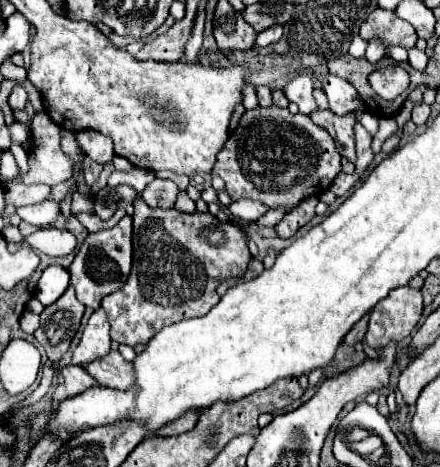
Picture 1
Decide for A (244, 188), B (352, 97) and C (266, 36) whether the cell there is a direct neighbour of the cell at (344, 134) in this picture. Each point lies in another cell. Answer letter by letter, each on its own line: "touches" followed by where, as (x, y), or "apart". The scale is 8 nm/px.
A: touches (327, 132)
B: touches (339, 114)
C: apart

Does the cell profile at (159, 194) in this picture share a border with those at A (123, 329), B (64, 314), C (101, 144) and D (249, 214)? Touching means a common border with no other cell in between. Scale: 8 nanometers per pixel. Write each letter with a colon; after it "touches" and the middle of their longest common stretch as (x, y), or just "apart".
A: touches (154, 206)
B: apart
C: apart
D: apart

